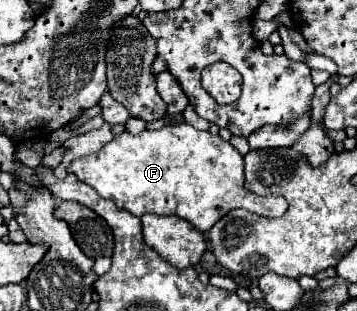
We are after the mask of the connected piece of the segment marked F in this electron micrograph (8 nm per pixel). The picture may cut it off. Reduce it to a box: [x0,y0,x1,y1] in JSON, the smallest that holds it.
[68,122,286,232]

